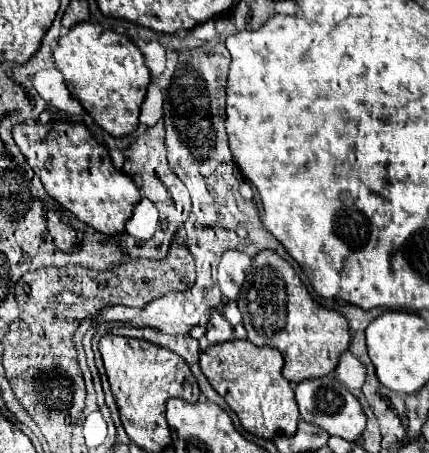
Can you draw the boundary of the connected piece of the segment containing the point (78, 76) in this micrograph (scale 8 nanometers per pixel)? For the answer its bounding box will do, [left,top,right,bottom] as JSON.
[53,22,151,136]

